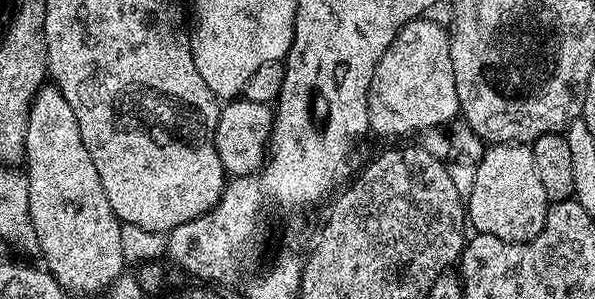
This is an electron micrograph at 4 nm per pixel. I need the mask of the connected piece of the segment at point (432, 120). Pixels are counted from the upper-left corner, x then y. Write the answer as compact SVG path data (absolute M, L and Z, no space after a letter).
M412 19L406 26L402 26L401 34L390 42L386 54L382 54L382 62L374 70L374 78L370 82L368 91L368 126L373 133L377 132L380 136L412 136L429 132L431 128L443 128L455 121L460 116L460 103L458 102L458 90L454 86L454 66L450 62L450 38L448 37L449 29L444 28L438 22L439 19L414 20Z

